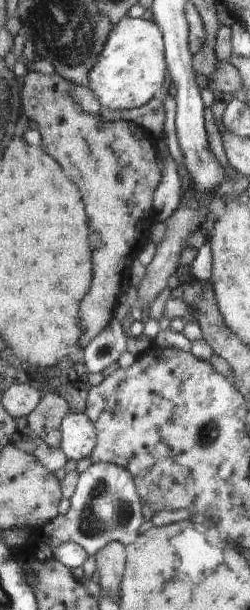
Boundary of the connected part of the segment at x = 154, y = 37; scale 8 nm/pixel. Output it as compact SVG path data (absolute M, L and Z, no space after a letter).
M130 17L117 22L108 35L103 51L88 73L89 88L100 106L110 110L140 108L152 100L156 90L166 78L164 47L159 26L154 21L136 20Z

